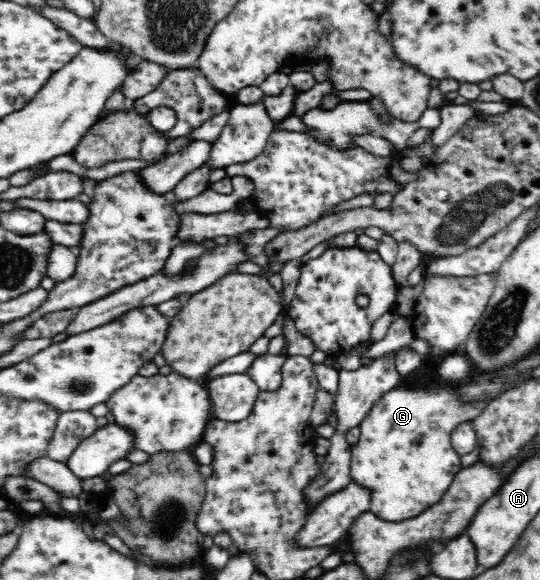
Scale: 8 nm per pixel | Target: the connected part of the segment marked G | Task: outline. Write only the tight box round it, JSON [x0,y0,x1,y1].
[351,388,487,522]

